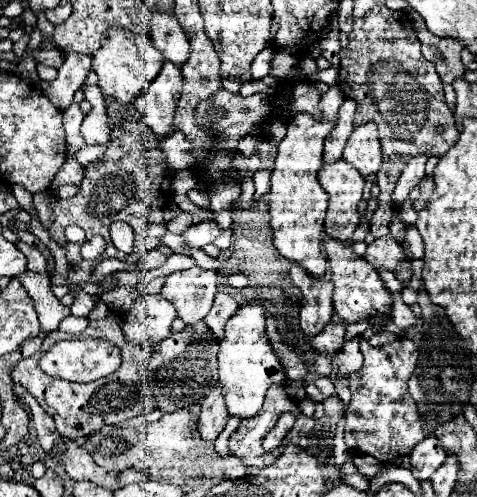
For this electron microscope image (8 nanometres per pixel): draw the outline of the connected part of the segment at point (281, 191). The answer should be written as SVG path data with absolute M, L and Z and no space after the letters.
M330 88L320 98L320 112L322 118L316 120L312 114L300 112L288 122L288 134L278 144L278 156L276 166L272 170L272 182L268 192L268 204L270 204L270 226L274 230L274 246L276 250L292 260L304 266L306 272L312 276L322 276L328 268L328 260L322 252L322 224L324 214L328 206L328 194L318 182L318 170L322 168L322 144L328 132L332 130L334 116L344 102L344 94L340 88Z

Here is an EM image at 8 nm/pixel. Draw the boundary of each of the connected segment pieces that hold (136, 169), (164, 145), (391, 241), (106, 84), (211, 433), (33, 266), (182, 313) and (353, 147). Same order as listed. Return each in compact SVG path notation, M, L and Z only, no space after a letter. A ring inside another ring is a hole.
M124 120L124 124L118 124L116 128L112 128L108 150L106 150L104 158L100 162L94 162L94 164L84 168L84 180L80 184L80 192L74 198L58 198L52 204L54 222L48 228L50 238L66 250L66 260L72 266L78 264L82 270L92 272L104 258L118 258L118 260L124 260L124 262L134 260L134 256L118 252L114 248L114 244L110 240L110 234L108 234L108 228L116 220L122 220L122 222L130 224L134 228L134 236L136 236L134 246L140 248L140 244L144 242L142 224L146 222L146 214L154 206L154 198L156 198L156 192L158 192L158 184L154 184L154 180L166 180L166 172L168 170L164 168L164 162L160 160L160 154L156 152L154 132L140 120ZM144 140L152 142L152 156L148 156L148 152L144 152L144 148L140 148L140 144L144 144ZM68 224L76 224L76 226L84 228L86 240L90 240L96 234L104 236L106 250L94 260L84 260L80 256L80 244L64 242L64 228Z
M172 132L164 138L158 138L158 150L164 154L164 162L172 172L192 168L192 144L188 144L182 132Z
M388 234L384 238L376 238L372 244L368 244L368 250L366 250L364 258L374 268L386 268L390 272L396 272L396 268L406 262L404 250L392 234Z
M110 26L106 30L102 38L102 46L92 56L92 68L100 78L98 80L100 90L104 94L114 96L116 100L124 104L136 100L136 96L156 78L162 64L164 64L162 52L158 52L146 36L140 36L140 34L134 34L130 30L116 28L116 26L114 28Z
M212 386L210 392L202 398L200 406L202 406L200 422L198 422L200 436L204 436L204 440L216 440L216 436L224 430L226 420L228 420L228 410L224 404L222 388Z
M16 242L16 248L26 256L28 270L32 270L32 272L46 272L46 260L34 246L24 244L24 242Z
M194 266L190 270L166 276L162 296L176 306L178 316L186 324L196 324L208 314L218 290L218 272Z
M366 122L352 130L344 148L344 160L360 170L362 176L376 174L380 170L382 150L374 122Z

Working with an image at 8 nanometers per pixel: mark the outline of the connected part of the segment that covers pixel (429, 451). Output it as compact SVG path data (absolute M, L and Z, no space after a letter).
M430 436L424 438L420 444L416 444L416 448L412 450L410 470L418 480L428 480L440 468L440 464L444 464L444 460L446 460L446 450L442 448L438 438Z

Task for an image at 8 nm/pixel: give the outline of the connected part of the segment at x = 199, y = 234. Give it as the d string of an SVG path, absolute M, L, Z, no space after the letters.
M210 220L210 222L200 222L189 226L184 230L182 238L184 238L184 242L190 244L190 246L204 248L206 244L214 242L214 238L216 238L218 234L220 234L220 228L216 226L214 220Z

